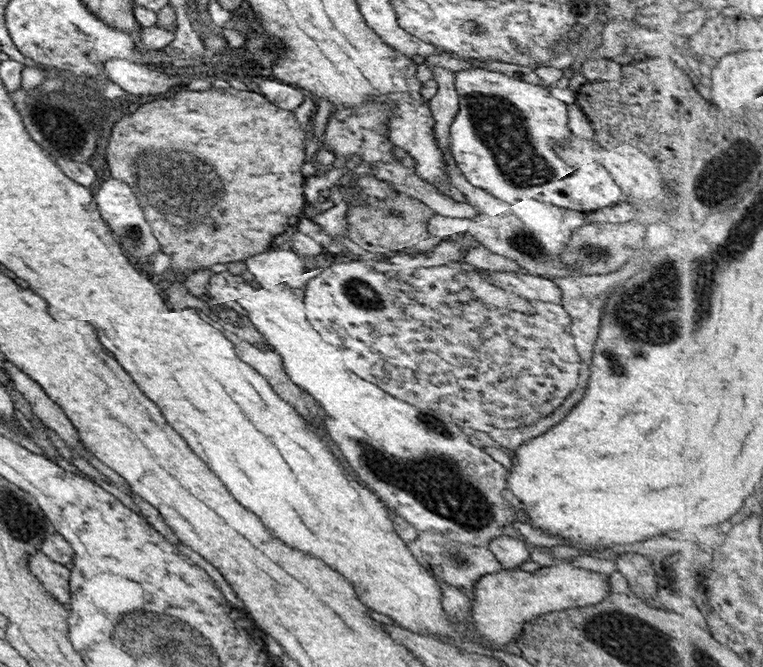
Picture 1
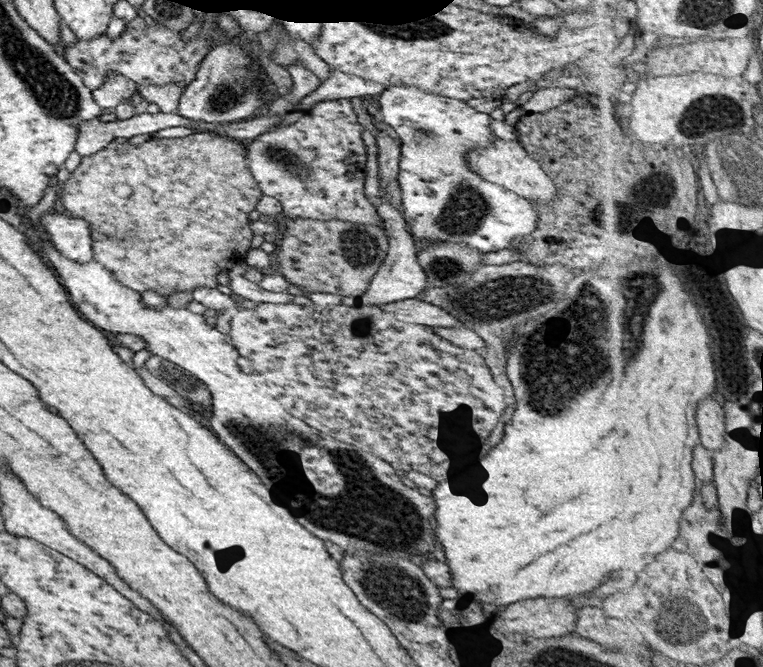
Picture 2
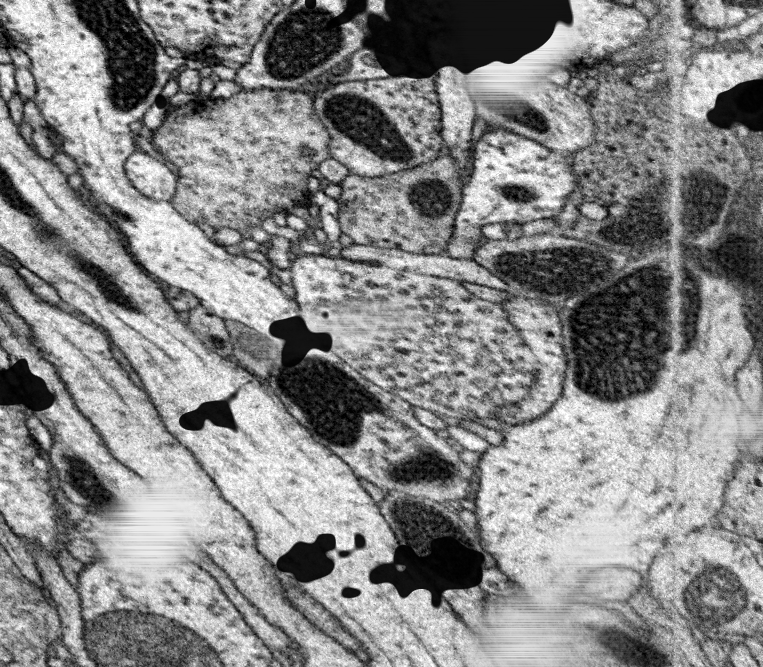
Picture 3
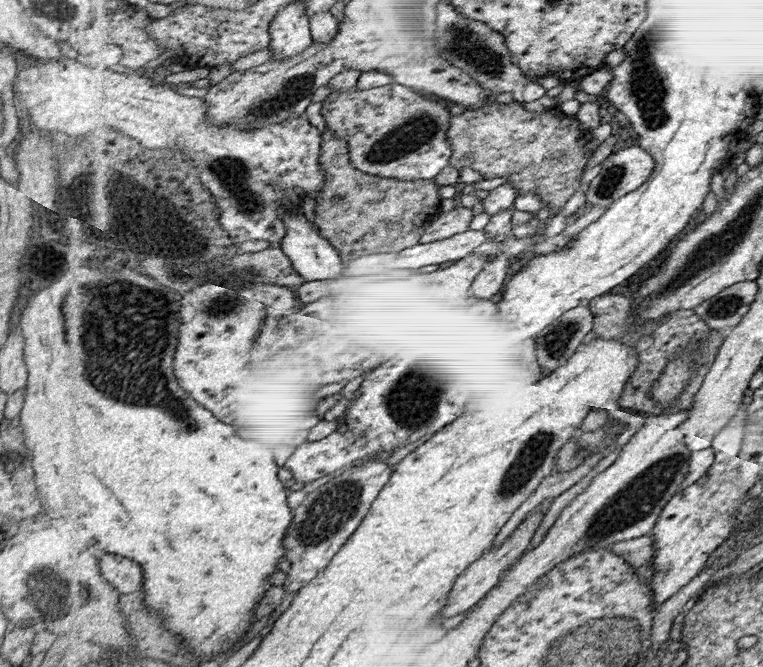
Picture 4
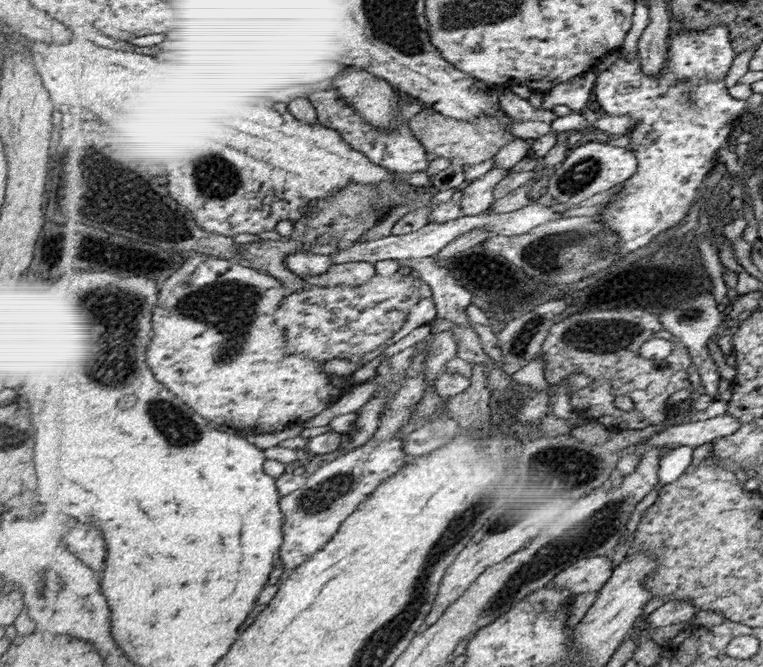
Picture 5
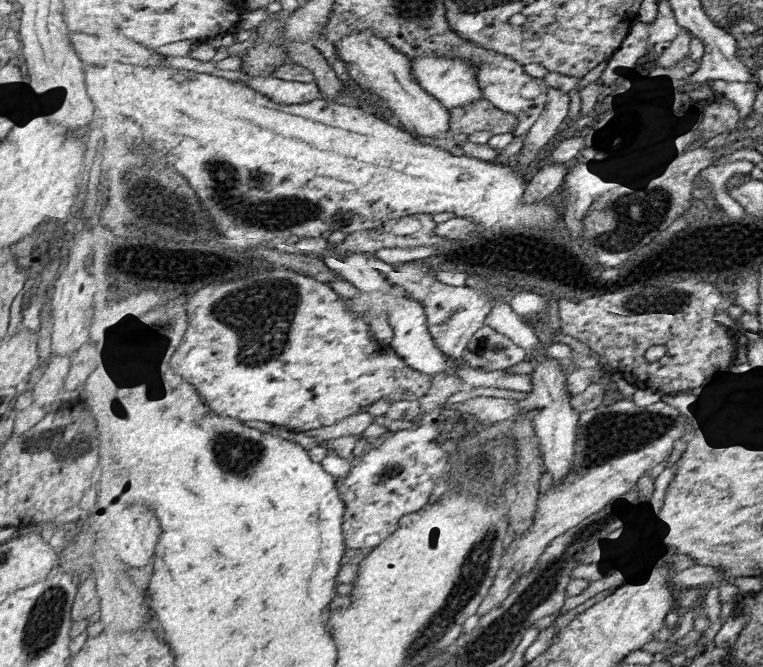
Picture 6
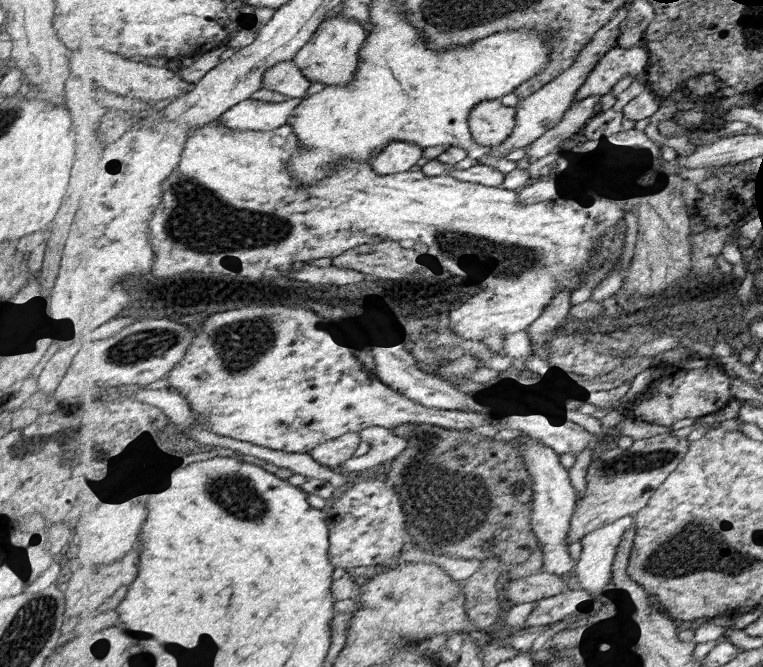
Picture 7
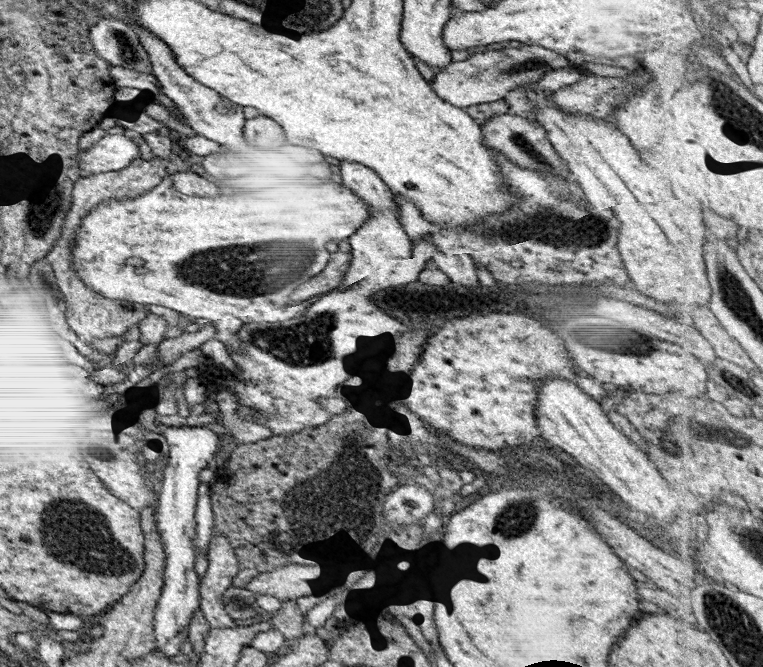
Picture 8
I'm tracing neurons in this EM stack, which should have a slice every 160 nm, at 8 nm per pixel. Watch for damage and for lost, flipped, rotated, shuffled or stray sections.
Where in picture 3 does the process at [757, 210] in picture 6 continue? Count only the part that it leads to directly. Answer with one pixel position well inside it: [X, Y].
[96, 66]

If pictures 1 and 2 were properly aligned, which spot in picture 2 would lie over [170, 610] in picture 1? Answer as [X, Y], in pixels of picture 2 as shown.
[113, 664]

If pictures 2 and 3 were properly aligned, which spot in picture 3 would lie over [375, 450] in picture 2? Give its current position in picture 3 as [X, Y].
[430, 412]

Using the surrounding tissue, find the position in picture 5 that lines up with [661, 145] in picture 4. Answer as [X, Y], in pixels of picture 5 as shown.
[637, 149]

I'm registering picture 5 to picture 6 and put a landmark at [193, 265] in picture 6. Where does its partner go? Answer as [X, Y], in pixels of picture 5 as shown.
[163, 265]

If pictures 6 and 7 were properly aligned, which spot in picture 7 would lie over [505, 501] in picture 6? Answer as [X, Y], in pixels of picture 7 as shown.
[484, 529]

